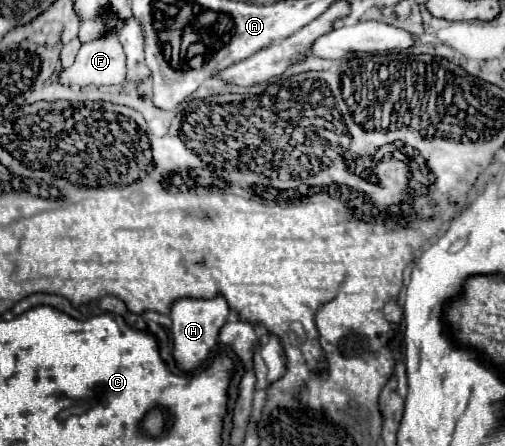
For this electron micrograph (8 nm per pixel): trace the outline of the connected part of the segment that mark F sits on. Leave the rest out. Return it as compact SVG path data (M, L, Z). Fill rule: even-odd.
M115 31L105 37L83 43L79 57L71 67L61 69L61 85L121 85L125 81L125 53L115 39Z

